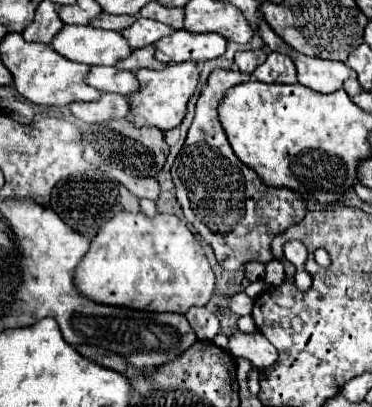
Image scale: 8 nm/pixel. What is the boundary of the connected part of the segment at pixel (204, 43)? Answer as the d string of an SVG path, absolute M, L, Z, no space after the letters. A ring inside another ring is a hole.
M178 30L154 44L156 58L164 64L206 62L226 52L226 40L218 34L192 34Z

